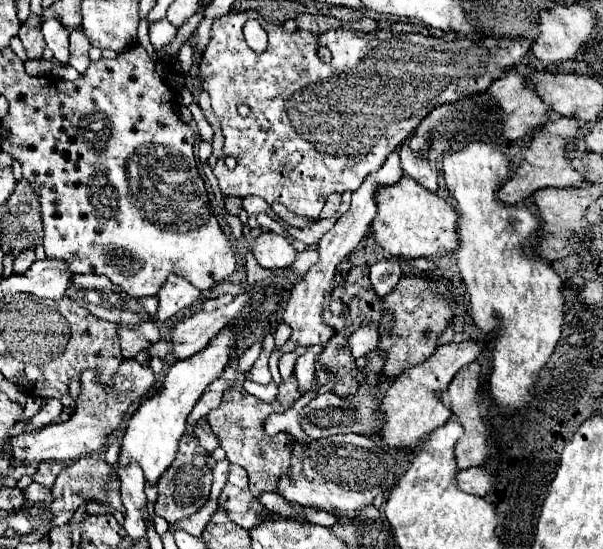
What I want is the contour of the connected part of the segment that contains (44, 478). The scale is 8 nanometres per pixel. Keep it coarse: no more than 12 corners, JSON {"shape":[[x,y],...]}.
{"shape":[[42,462],[32,480],[50,488],[65,462]]}

